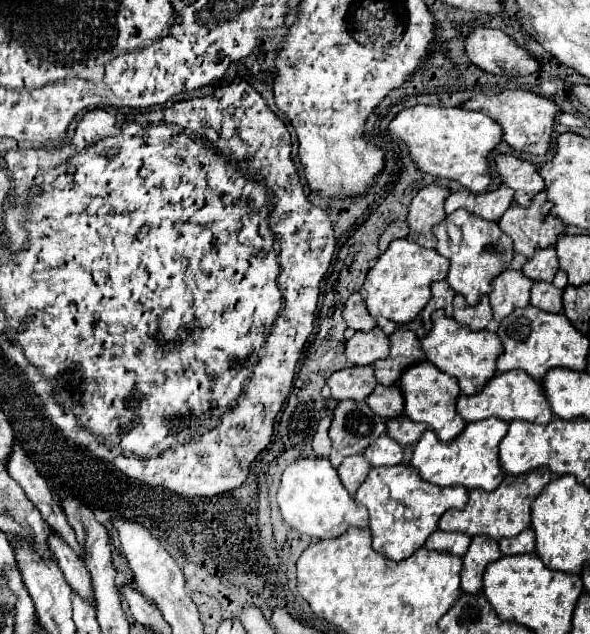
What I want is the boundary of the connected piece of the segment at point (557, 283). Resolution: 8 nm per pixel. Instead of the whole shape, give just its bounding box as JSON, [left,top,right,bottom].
[531,271,567,313]

